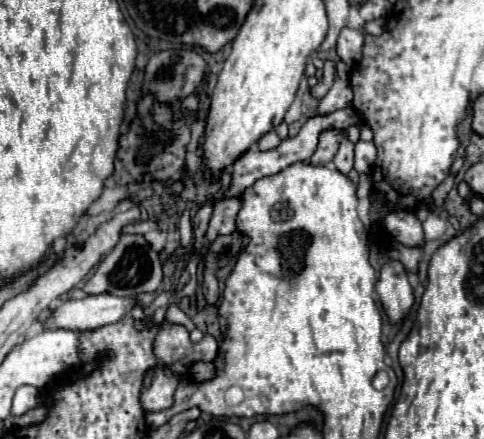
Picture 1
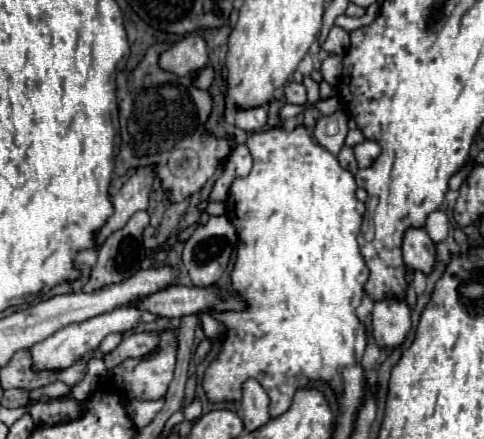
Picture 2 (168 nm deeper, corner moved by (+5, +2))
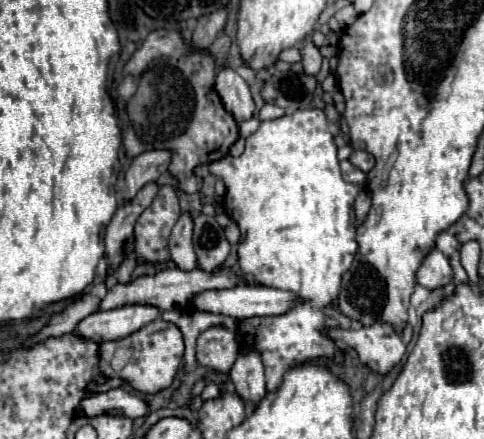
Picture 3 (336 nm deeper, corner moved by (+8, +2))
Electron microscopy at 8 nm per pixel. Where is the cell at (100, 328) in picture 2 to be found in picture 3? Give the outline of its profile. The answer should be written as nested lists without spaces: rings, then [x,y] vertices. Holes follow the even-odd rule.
[[[124,306],[86,316],[74,332],[80,332],[80,336],[88,336],[88,340],[96,340],[96,344],[100,344],[130,336],[158,316],[160,310],[154,306]]]

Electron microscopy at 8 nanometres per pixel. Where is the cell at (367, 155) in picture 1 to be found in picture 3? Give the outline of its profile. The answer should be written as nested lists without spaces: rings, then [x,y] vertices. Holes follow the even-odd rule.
[[[356,150],[356,152],[352,152],[352,156],[350,156],[350,162],[352,162],[356,168],[360,168],[362,172],[368,172],[368,170],[374,166],[372,154],[368,154],[368,152],[362,152],[362,150]]]

